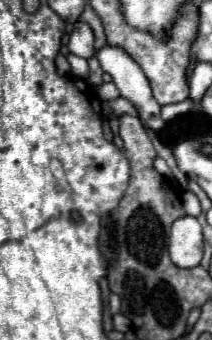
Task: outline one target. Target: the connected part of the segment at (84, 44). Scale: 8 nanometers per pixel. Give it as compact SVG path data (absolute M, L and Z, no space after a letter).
M75 22L73 32L71 32L71 40L69 40L69 52L83 56L83 58L91 58L95 54L93 30L87 22Z

